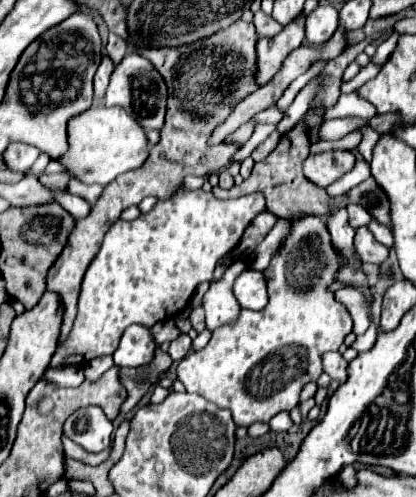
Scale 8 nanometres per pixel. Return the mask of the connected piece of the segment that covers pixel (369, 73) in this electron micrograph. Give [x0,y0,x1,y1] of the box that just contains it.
[341,62,381,93]

